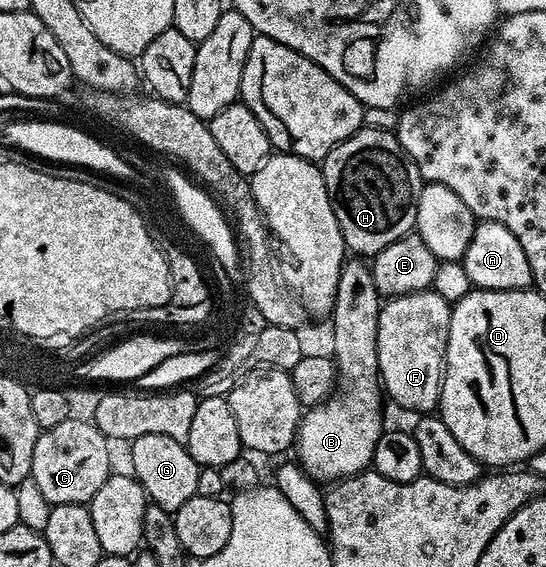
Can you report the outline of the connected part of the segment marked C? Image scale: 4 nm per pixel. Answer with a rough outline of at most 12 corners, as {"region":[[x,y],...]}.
{"region":[[69,416],[42,430],[31,479],[58,506],[108,480],[110,442]]}

